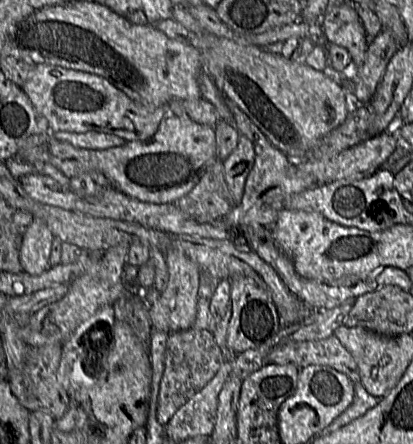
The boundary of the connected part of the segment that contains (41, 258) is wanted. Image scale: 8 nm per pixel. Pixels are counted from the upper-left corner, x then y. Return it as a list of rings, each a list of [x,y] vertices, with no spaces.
[[[34,217],[25,231],[20,248],[20,263],[24,273],[34,276],[50,269],[49,258],[55,239],[46,223]]]

